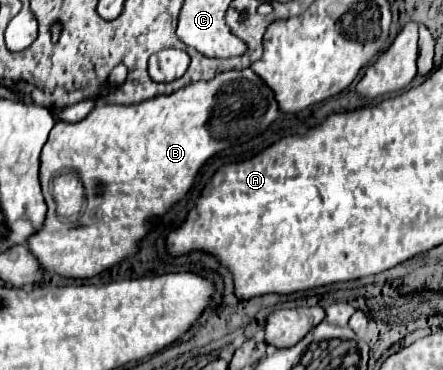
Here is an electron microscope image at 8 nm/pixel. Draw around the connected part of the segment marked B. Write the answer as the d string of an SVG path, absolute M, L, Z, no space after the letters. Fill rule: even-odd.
M244 68L220 72L212 80L198 80L172 94L148 98L138 104L102 104L80 122L58 120L40 154L40 182L44 192L48 192L50 178L58 170L78 170L88 192L86 208L78 220L80 228L74 228L74 224L60 224L54 216L54 208L48 208L42 228L26 240L26 248L46 272L64 278L92 278L100 274L138 250L138 242L146 234L146 218L164 214L176 200L180 200L194 184L200 166L210 156L238 144L248 132L266 130L278 114L274 92L250 68Z

